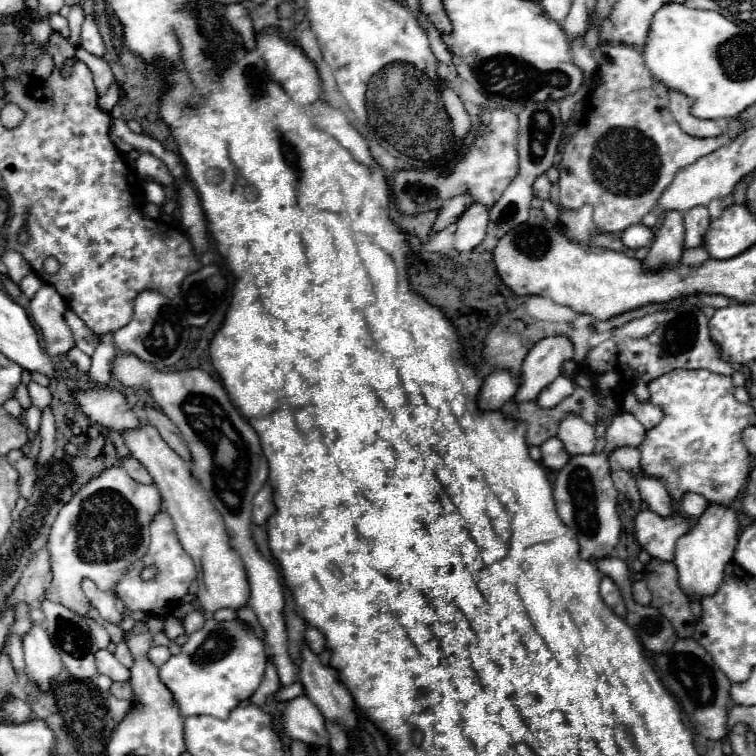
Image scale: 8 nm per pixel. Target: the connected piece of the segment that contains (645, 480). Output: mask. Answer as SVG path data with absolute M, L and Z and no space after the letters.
M641 472L637 476L637 486L639 486L641 498L647 502L649 510L653 510L659 516L673 516L673 500L661 480L651 478Z

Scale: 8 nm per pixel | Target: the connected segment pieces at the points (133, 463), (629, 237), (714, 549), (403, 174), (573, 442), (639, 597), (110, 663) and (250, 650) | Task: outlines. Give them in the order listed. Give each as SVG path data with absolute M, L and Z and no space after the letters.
M131 454L121 460L121 468L123 468L133 480L137 480L137 482L141 482L141 484L153 484L149 472L147 472Z
M635 224L631 228L627 228L623 234L621 234L621 240L627 248L631 250L639 250L639 248L649 248L653 244L653 230L643 226L643 224Z
M709 502L705 512L697 518L687 534L677 540L677 554L673 564L679 572L679 584L687 594L709 596L715 594L723 580L723 568L733 558L733 550L739 536L737 512L731 506Z
M485 110L481 114L481 130L479 138L467 148L465 156L453 166L453 170L441 176L435 170L401 170L395 174L391 182L391 192L397 208L403 214L419 214L443 208L443 204L461 194L469 192L475 202L485 206L493 206L503 190L509 186L509 180L517 174L517 114L511 110Z
M569 412L557 430L557 436L563 440L565 450L575 456L575 454L589 454L595 448L595 426L585 422L579 414Z
M645 580L633 582L633 600L635 600L637 604L649 604L649 602L651 602L651 592L649 592Z
M97 650L95 652L95 662L99 674L109 676L113 682L125 682L131 678L131 672L117 662L117 658L109 650Z
M207 620L203 628L193 632L189 640L181 646L181 652L171 656L161 668L159 678L161 682L171 690L181 716L213 716L213 718L227 718L229 712L243 700L249 700L249 696L257 690L257 686L263 680L267 668L267 654L263 640L245 624L239 620L219 622L219 620Z

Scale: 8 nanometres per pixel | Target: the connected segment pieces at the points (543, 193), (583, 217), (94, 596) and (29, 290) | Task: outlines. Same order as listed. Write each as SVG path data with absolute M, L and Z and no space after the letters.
M543 174L543 176L539 176L537 180L535 180L535 184L533 184L533 192L539 196L539 198L549 198L549 188L551 188L551 182L549 182L549 178Z
M583 206L579 212L569 212L569 210L559 210L559 220L561 224L567 226L567 234L581 242L589 244L597 236L597 228L593 222L593 208Z
M83 580L81 588L83 588L85 596L89 598L89 602L99 610L99 614L101 614L103 620L107 620L111 624L117 624L121 620L121 616L119 616L119 612L115 608L115 596L113 594L95 588L95 584L89 582L89 580Z
M31 272L31 274L27 274L27 276L21 280L19 286L21 286L21 292L23 292L27 298L33 298L35 292L41 288L41 284L43 284L43 282L39 280L39 276Z

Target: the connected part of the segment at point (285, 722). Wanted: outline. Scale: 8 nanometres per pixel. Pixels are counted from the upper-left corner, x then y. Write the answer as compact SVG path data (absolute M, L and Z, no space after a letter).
M299 696L291 702L287 702L287 706L281 714L283 732L291 740L301 740L311 746L329 744L329 736L327 736L327 730L323 732L323 724L325 724L323 714L307 696Z

